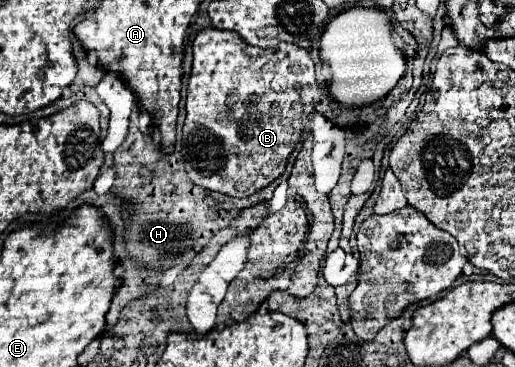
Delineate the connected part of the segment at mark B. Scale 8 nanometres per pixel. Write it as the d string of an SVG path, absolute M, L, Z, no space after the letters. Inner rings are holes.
M203 29L197 39L193 41L193 69L191 69L191 77L189 77L189 85L187 85L187 119L183 125L183 157L185 157L185 169L189 179L199 185L205 187L209 191L217 191L217 193L225 193L229 197L249 197L253 193L257 193L259 189L267 187L269 183L273 183L287 167L287 159L291 155L291 151L295 149L295 145L299 143L301 133L305 131L307 125L307 115L315 113L315 105L323 99L323 89L317 85L315 81L315 63L309 57L309 53L303 47L297 45L289 45L289 43L279 43L277 47L253 47L247 45L239 33L233 31L221 31L221 29Z

